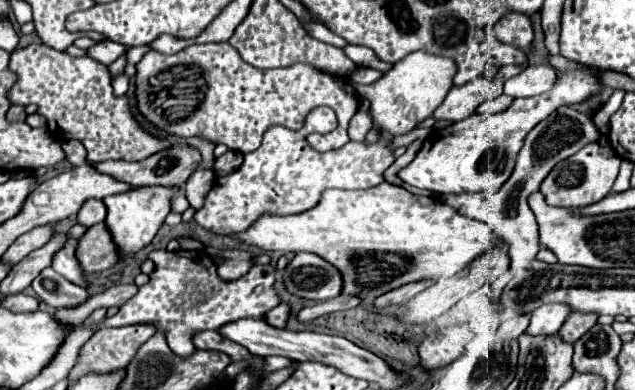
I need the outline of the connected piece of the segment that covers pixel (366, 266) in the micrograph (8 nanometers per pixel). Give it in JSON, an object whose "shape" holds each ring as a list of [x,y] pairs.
{"shape":[[[390,183],[376,185],[366,191],[338,191],[326,189],[320,203],[298,215],[272,215],[264,213],[242,233],[232,233],[232,239],[254,245],[264,251],[284,251],[298,253],[308,251],[314,253],[330,265],[334,265],[344,281],[342,295],[354,295],[364,303],[372,303],[376,297],[388,293],[390,289],[398,289],[416,281],[438,281],[442,277],[456,275],[464,267],[468,267],[476,257],[488,251],[488,247],[508,247],[500,237],[496,237],[486,223],[468,219],[448,207],[440,197],[418,197],[406,191],[404,187],[396,187]]]}

